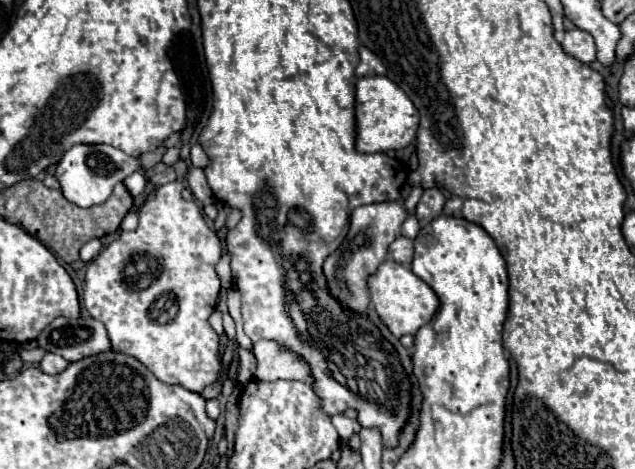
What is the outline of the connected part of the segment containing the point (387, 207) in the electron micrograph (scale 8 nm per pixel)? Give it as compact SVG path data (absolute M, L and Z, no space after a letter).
M385 201L373 205L361 205L351 213L351 227L345 241L339 245L335 253L331 253L323 263L323 275L327 279L329 295L343 305L343 309L367 315L369 313L369 293L367 293L367 277L385 261L389 243L399 235L401 223L407 213L403 209L403 201Z

